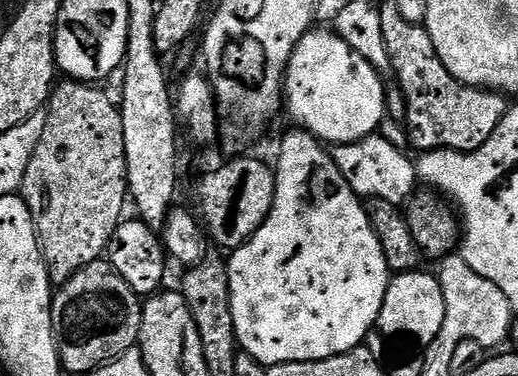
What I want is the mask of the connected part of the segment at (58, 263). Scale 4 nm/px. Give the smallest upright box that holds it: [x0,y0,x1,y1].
[19,81,129,285]

